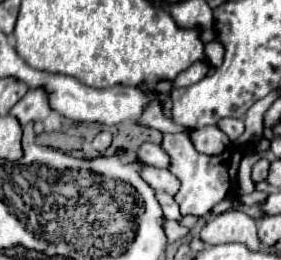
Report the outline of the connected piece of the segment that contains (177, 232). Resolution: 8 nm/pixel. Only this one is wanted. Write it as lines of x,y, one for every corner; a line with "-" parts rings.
166,221
166,235
168,235
168,241
174,243
178,239
184,239
190,235
190,229
180,225
180,221

